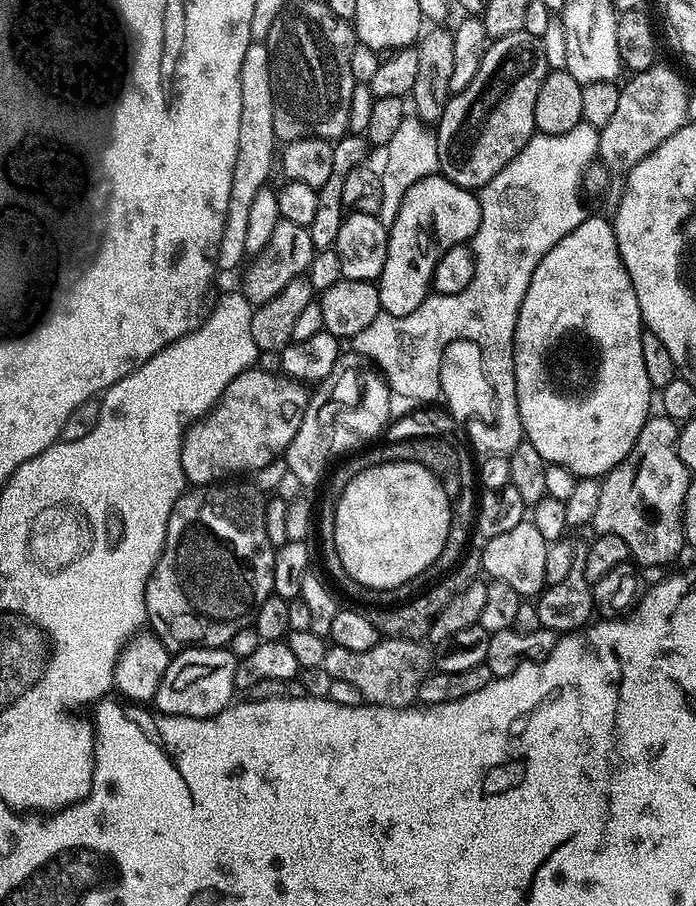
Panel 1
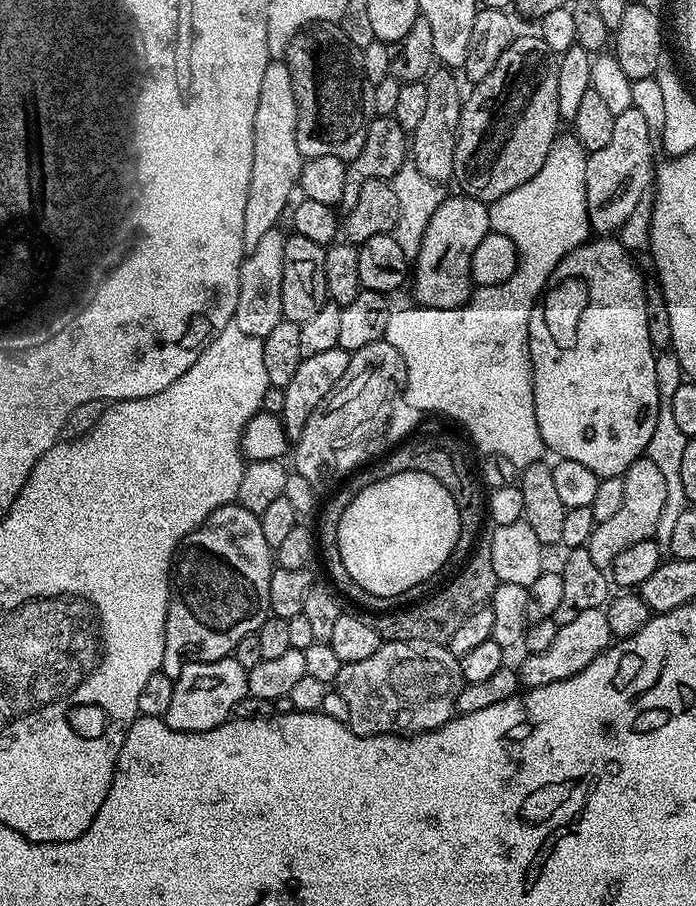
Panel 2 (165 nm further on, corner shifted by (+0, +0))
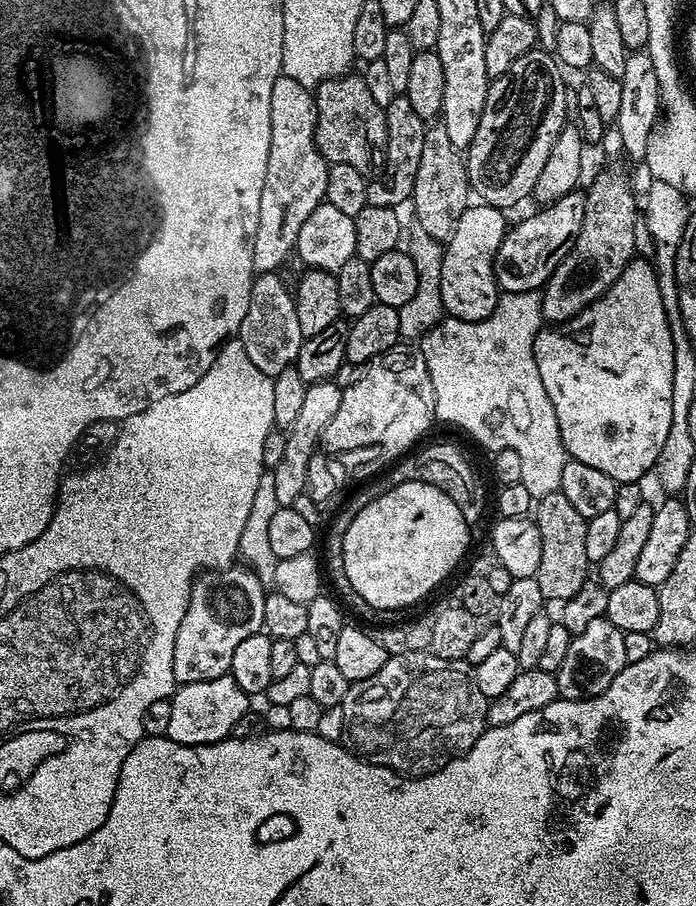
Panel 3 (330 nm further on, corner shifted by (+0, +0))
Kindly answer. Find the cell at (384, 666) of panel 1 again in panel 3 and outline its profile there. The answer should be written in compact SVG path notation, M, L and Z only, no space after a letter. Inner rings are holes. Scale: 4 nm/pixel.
M411 652L410 654L389 656L386 666L382 666L382 670L378 670L378 674L370 674L370 678L349 683L346 698L339 707L344 719L343 739L351 751L355 752L361 760L368 760L378 766L386 766L390 770L413 778L429 776L431 772L437 772L442 766L446 766L456 756L461 756L466 750L470 750L470 746L474 746L474 742L478 742L478 738L484 732L488 722L486 718L488 699L482 694L482 690L478 690L473 665L469 664L467 659L447 660L446 658L438 658L429 652Z

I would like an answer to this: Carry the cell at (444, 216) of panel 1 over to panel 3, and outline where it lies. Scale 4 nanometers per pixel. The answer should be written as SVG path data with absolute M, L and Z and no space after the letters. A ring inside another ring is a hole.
M473 203L458 218L454 234L444 244L442 258L442 302L445 313L453 320L478 322L492 313L500 301L502 289L496 283L496 255L502 246L504 233L509 221L504 221L505 213L492 204Z

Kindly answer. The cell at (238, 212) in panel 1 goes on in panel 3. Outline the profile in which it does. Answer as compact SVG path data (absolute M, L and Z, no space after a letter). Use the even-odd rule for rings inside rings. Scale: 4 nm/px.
M281 75L270 93L270 158L266 162L266 182L262 186L262 206L258 206L258 234L254 234L253 273L276 272L296 251L298 230L316 207L325 203L328 161L316 145L316 97L313 89Z

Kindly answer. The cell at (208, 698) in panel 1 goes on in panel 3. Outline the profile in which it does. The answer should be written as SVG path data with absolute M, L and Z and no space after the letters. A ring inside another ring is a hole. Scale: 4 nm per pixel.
M231 674L222 678L210 678L210 682L190 682L181 684L170 697L170 730L167 736L179 744L213 744L219 740L227 740L231 736L234 722L246 714L250 709L250 697L248 693L234 682Z

